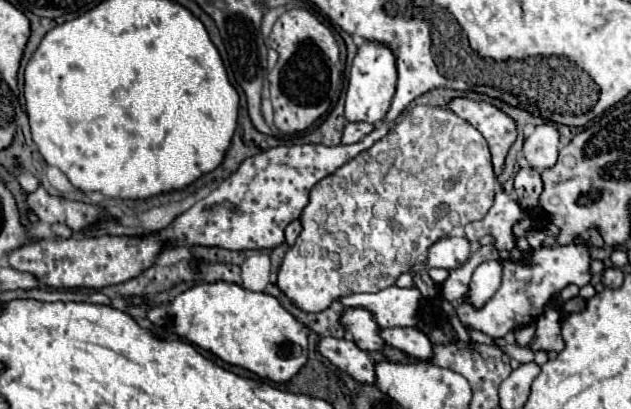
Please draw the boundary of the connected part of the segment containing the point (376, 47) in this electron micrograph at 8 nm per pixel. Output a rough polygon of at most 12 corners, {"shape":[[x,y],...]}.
{"shape":[[364,40],[350,68],[346,120],[382,120],[396,56]]}

